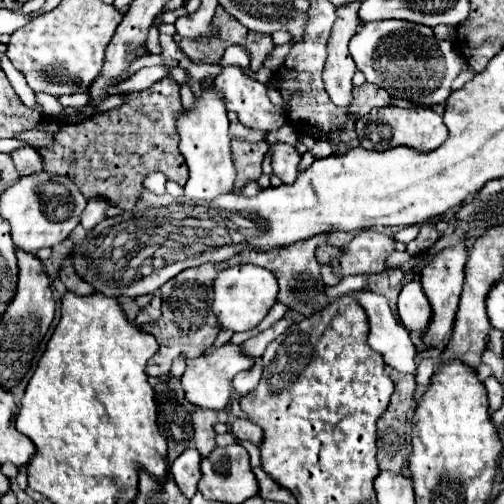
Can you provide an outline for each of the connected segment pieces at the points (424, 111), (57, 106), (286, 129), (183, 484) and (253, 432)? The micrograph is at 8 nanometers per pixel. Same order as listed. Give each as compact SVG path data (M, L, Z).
M376 108L356 122L360 146L366 150L390 150L396 146L408 146L416 152L436 150L446 138L448 130L442 122L442 114L432 108Z
M45 93L36 94L38 103L45 109L49 116L57 117L63 110L62 105L54 96Z
M286 122L280 130L270 132L266 140L268 140L270 144L272 144L272 142L286 142L286 144L290 144L290 146L296 146L296 142L298 142L298 134L296 134L294 126L290 126L290 124Z
M184 450L170 466L170 474L186 498L196 494L196 484L202 478L200 460L202 456L198 450Z
M236 418L232 422L232 434L238 438L238 440L248 440L252 442L254 446L260 446L262 442L262 428L250 420L240 420Z

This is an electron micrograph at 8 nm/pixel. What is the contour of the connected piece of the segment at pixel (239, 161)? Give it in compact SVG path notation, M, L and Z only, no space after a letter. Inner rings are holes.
M232 140L232 162L236 166L236 180L234 180L236 194L240 194L244 184L260 178L262 160L266 152L268 152L268 142L250 144L244 140Z

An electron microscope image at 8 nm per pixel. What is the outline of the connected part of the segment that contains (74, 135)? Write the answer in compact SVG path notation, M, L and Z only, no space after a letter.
M164 78L142 92L126 94L124 104L118 108L96 112L78 124L62 118L46 118L16 138L42 156L44 172L68 176L86 200L96 198L120 210L132 210L144 188L142 182L150 172L158 170L180 186L188 180L188 166L178 150L176 106L182 106L178 84L172 78Z

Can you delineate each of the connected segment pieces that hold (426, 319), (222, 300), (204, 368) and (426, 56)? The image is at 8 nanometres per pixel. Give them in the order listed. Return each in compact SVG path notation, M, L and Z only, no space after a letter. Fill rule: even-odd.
M418 280L408 282L398 298L398 314L410 334L422 334L432 318L432 306Z
M252 264L230 266L222 270L214 280L212 310L218 316L222 330L230 328L234 332L246 332L264 320L268 310L276 304L276 296L278 296L278 282L270 270Z
M224 344L216 348L210 356L198 356L190 358L186 362L186 372L182 376L182 386L186 390L188 402L200 408L210 408L210 410L220 410L228 406L230 392L232 392L232 376L236 376L242 370L248 370L254 366L254 358L246 356L244 350L236 344Z
M378 20L378 22L364 24L350 40L350 54L356 66L364 72L368 82L378 84L394 98L410 100L416 104L444 104L446 98L450 96L450 86L454 78L462 72L464 62L466 62L464 54L460 54L454 42L434 38L432 28L408 22L408 20Z

